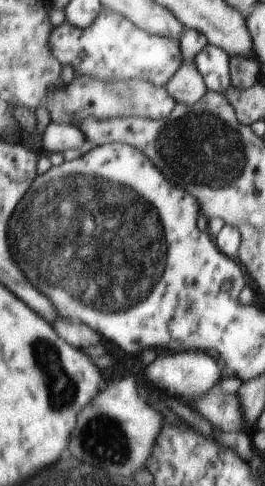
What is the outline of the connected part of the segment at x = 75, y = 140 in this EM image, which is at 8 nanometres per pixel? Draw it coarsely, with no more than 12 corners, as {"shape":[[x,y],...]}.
{"shape":[[50,121],[41,135],[50,153],[87,149],[72,124]]}

